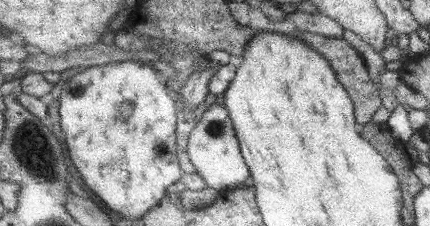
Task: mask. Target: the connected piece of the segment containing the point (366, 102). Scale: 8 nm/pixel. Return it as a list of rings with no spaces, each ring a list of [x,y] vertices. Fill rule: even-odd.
[[[296,29],[291,36],[296,36],[306,40],[314,50],[317,50],[335,69],[339,81],[347,88],[352,101],[355,102],[355,115],[357,122],[362,127],[373,120],[378,109],[382,107],[382,96],[376,82],[371,79],[367,62],[364,57],[348,41],[348,35],[343,38],[324,36]]]

